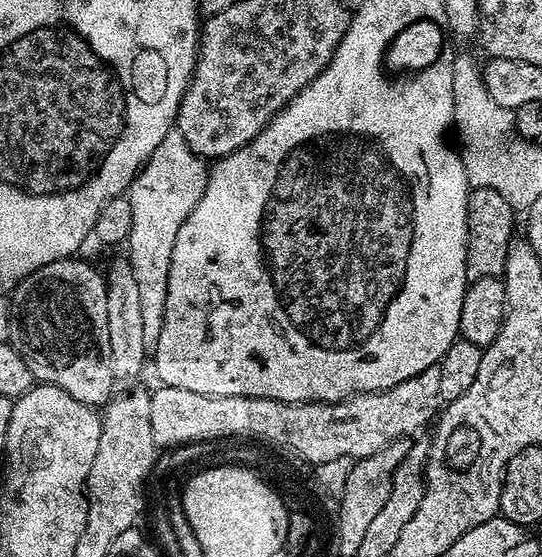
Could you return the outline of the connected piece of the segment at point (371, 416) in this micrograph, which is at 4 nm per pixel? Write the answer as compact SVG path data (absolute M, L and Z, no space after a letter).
M437 365L417 373L417 377L409 377L409 381L401 381L401 385L393 385L384 391L367 391L364 395L340 399L338 403L286 403L248 395L213 397L205 393L192 393L189 389L173 389L162 385L156 388L156 391L150 392L151 404L149 405L149 425L153 427L153 441L156 448L168 449L210 439L238 437L247 440L251 435L260 435L296 447L296 450L302 451L300 457L304 462L314 465L333 461L333 457L349 457L352 461L369 457L385 449L390 443L406 440L408 438L406 435L414 436L419 433L414 431L421 430L427 422L430 424L441 407L439 398L441 369Z

